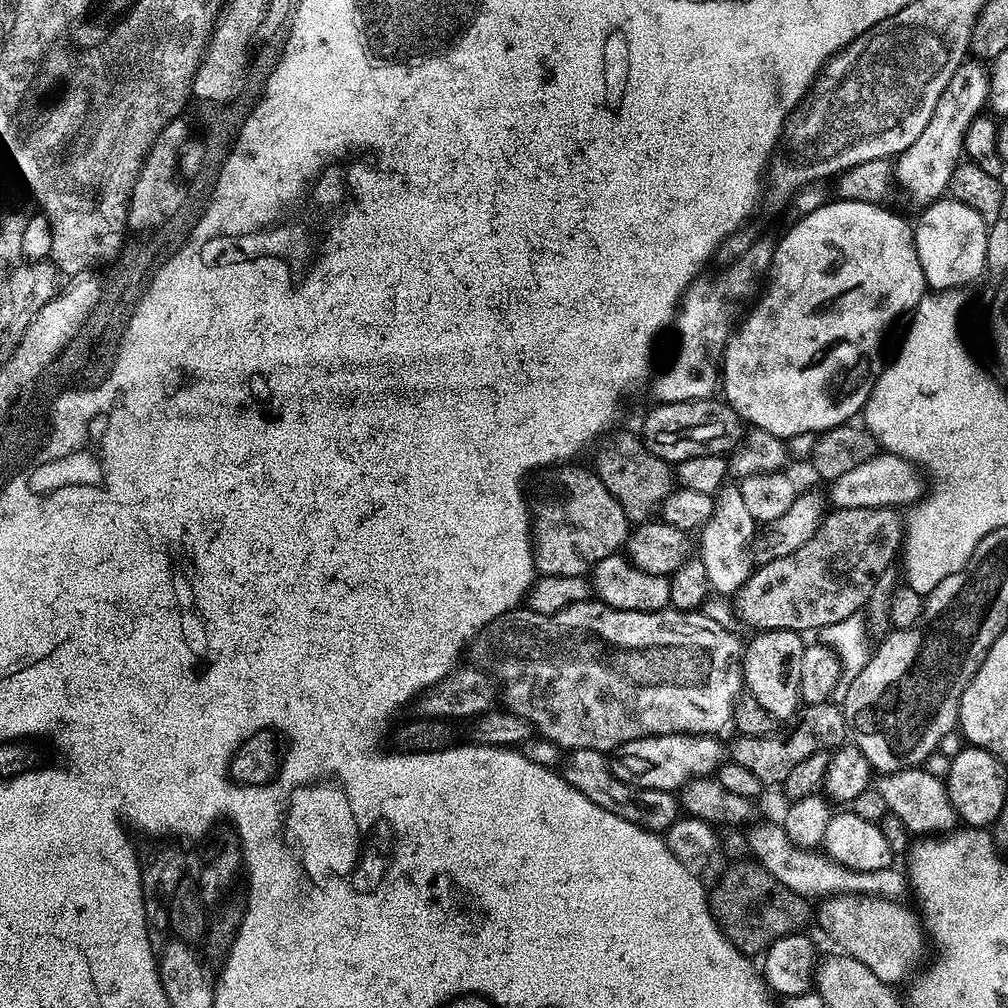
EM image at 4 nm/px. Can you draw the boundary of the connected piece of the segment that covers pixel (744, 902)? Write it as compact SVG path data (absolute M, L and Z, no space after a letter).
M732 862L719 880L711 885L708 905L724 937L749 958L768 951L778 938L793 935L808 920L809 901L784 888L768 871L755 862Z

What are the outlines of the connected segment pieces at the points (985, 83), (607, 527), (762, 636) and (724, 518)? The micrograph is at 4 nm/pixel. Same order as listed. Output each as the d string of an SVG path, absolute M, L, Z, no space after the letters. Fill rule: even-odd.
M968 60L949 75L950 79L939 94L937 106L930 112L922 134L895 161L894 176L900 179L905 190L920 203L920 206L939 200L948 192L948 183L964 152L964 138L973 119L987 105L991 75L978 60Z
M556 466L545 476L548 477L540 484L540 497L536 504L534 500L530 512L535 521L530 539L536 571L540 576L587 577L593 564L621 551L630 535L629 518L620 503L601 485L600 479L590 478L590 470L582 474L582 466ZM584 494L598 497L592 500L592 512L580 512L580 516L576 516L576 508L584 504Z
M790 629L777 632L757 631L752 641L747 641L742 652L744 688L747 695L755 699L768 711L776 722L788 720L801 711L800 687L802 686L802 654L806 640L801 633Z
M721 487L715 493L712 501L712 513L703 528L699 529L700 553L698 559L705 564L708 587L720 596L735 597L742 585L754 571L751 559L744 557L744 551L749 551L750 543L757 535L758 525L754 518L750 518L750 509L744 505L739 487Z

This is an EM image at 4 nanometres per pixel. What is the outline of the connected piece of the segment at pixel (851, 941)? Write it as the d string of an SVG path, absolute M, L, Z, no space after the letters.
M829 896L820 908L820 928L837 944L839 951L853 960L862 962L884 984L900 986L900 983L915 970L924 956L926 948L926 933L921 919L913 912L903 908L903 903L892 900L882 900L870 896Z

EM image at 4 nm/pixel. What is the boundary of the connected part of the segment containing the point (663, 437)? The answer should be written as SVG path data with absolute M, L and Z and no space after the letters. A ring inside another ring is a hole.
M723 399L657 403L655 407L644 416L642 439L653 454L673 466L686 462L686 458L724 456L740 448L745 439L745 421L741 420L739 414Z

